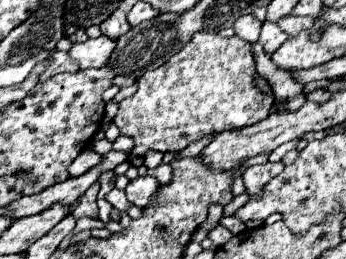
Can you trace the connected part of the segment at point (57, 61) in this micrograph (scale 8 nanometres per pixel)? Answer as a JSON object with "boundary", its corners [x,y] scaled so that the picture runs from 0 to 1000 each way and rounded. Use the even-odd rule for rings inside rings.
{"boundary":[[[153,197],[142,228],[147,228],[147,251],[130,266],[118,305],[142,305],[147,290],[165,290],[165,282],[182,282],[182,274],[194,274],[194,282],[223,282],[228,274],[228,243],[205,236],[205,220],[182,197]]]}

